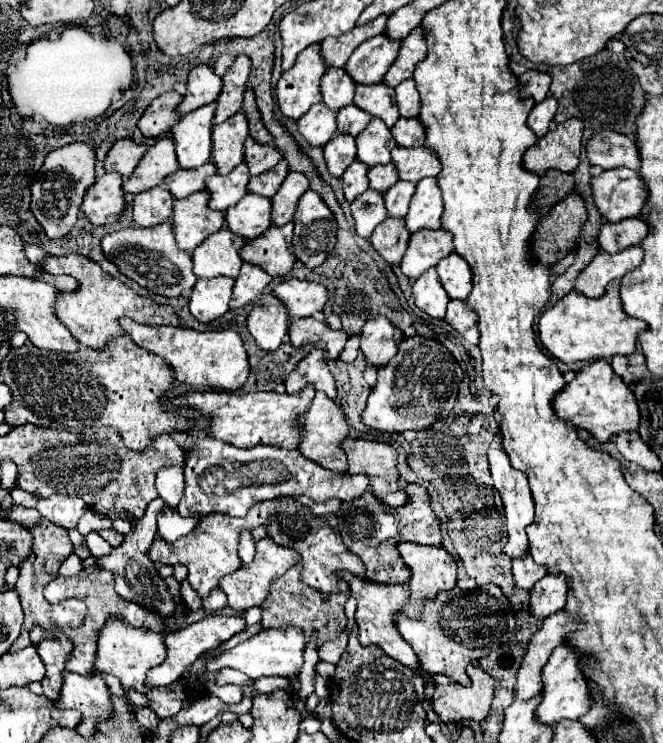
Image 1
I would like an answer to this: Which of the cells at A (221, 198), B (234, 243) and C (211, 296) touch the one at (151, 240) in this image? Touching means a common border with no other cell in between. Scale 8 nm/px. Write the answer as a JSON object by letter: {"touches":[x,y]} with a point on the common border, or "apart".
{"A":"apart","B":{"touches":[192,267]},"C":{"touches":[193,286]}}

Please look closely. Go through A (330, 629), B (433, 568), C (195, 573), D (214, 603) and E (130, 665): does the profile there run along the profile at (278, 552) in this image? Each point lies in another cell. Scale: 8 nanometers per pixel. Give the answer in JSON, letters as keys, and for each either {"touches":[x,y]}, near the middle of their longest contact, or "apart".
{"A":{"touches":[274,579]},"B":"apart","C":{"touches":[227,574]},"D":{"touches":[223,593]},"E":"apart"}

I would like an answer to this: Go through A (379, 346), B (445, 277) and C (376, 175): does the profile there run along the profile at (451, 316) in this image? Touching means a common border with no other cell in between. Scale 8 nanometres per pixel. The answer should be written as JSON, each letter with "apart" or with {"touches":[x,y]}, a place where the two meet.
{"A":"apart","B":{"touches":[457,299]},"C":"apart"}

